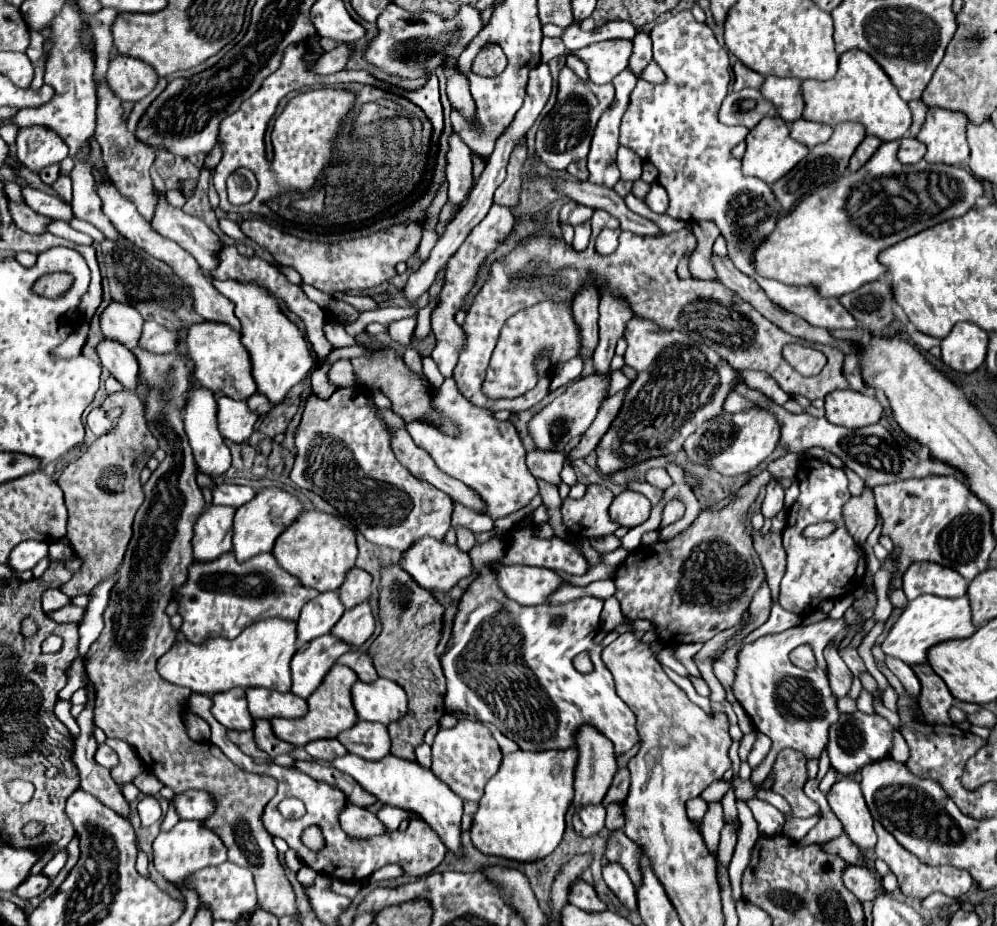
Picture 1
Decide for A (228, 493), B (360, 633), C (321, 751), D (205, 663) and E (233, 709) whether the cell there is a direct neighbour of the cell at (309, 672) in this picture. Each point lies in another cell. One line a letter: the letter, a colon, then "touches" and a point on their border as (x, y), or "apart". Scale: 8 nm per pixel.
A: apart
B: touches (342, 639)
C: apart
D: touches (290, 668)
E: apart

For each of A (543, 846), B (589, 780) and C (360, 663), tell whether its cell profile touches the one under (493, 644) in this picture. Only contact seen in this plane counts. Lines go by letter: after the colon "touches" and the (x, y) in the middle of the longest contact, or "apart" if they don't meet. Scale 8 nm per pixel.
A: touches (546, 750)
B: touches (600, 733)
C: apart

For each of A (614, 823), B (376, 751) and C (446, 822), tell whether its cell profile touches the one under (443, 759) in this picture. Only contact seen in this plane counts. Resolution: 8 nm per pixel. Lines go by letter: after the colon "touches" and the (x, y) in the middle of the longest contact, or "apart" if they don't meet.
A: apart
B: apart
C: touches (446, 783)

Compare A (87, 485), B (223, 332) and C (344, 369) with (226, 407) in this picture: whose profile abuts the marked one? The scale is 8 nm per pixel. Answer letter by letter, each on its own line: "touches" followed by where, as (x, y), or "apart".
A: apart
B: touches (231, 397)
C: apart

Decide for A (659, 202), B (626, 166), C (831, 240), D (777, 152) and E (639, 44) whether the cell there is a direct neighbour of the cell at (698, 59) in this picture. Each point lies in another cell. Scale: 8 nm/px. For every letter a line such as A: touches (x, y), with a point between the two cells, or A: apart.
A: touches (666, 193)
B: touches (633, 151)
C: touches (779, 279)
D: touches (753, 176)
E: touches (651, 45)

